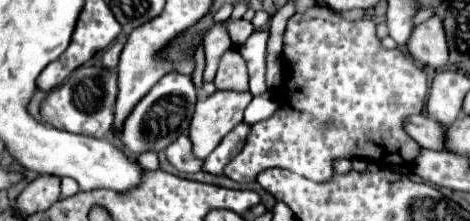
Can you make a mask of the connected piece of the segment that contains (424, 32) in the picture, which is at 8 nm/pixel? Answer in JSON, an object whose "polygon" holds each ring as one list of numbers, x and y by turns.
{"polygon":[[435,16,415,26,405,46,409,56,425,66,443,68,447,64,447,42,443,36,443,24,439,24,439,18]]}

